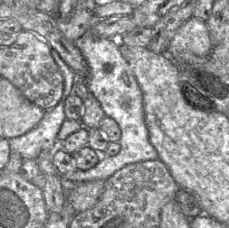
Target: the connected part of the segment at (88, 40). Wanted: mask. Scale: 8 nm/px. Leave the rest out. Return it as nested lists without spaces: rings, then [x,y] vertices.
[[[90,31],[74,41],[88,65],[85,77],[89,92],[99,101],[106,116],[113,118],[121,130],[120,151],[115,156],[102,155],[99,163],[88,170],[75,170],[63,174],[64,180],[70,184],[78,184],[95,180],[106,181],[115,172],[126,165],[156,160],[158,153],[149,141],[145,123],[143,96],[138,81],[129,63],[123,57],[118,39],[97,38]]]

